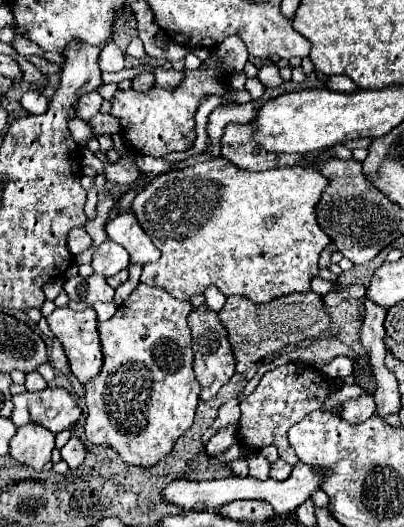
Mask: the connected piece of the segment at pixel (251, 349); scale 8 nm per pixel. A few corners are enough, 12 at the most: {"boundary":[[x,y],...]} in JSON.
{"boundary":[[320,294],[218,312],[236,372],[330,328]]}

